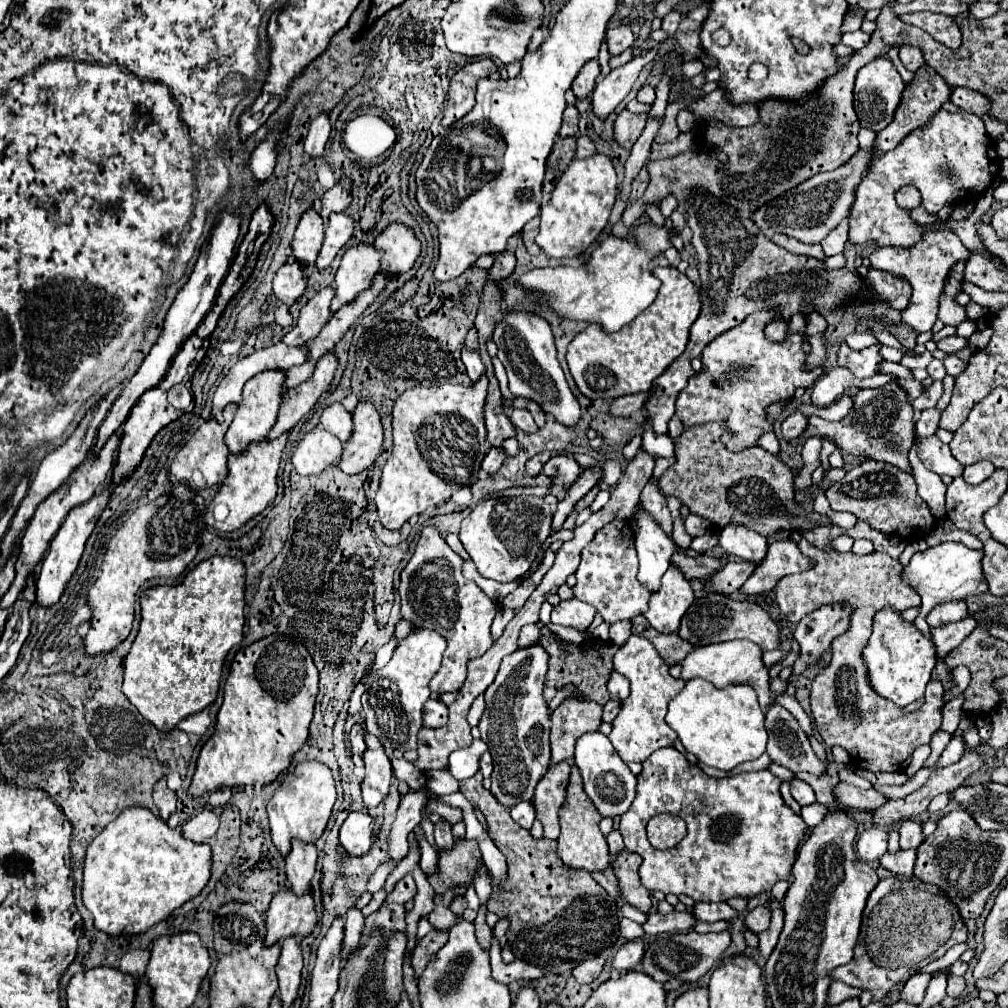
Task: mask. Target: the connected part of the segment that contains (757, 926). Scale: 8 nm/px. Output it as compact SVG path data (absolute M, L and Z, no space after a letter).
M756 906L754 910L750 910L744 918L746 928L750 928L752 932L760 934L770 926L770 918L772 918L772 910L766 906Z

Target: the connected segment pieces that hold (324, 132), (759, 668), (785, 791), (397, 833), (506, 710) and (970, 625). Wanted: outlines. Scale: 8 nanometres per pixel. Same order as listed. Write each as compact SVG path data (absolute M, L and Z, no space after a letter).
M320 114L312 124L310 124L310 132L306 136L306 144L304 144L304 152L310 158L320 158L324 154L326 142L330 136L330 124L328 124L328 116Z
M734 640L734 642L722 642L722 644L710 644L702 648L694 648L684 660L682 660L682 678L704 678L712 682L716 688L726 688L730 684L748 684L756 690L762 710L768 708L772 702L772 694L768 690L768 668L762 662L762 650L750 642L750 640Z
M782 782L780 786L780 792L784 798L784 801L786 802L786 805L792 808L796 814L800 814L801 807L799 804L794 800L794 798L791 795L790 792L790 782Z
M422 786L418 790L410 790L402 796L400 808L396 812L396 820L392 824L390 832L390 848L388 854L392 860L402 860L408 852L408 834L420 824L422 810L428 802L428 786Z
M536 642L504 656L496 680L484 692L486 708L478 728L494 760L490 790L508 808L522 800L532 800L538 780L550 768L550 708L542 696L546 672L548 652Z
M968 615L954 624L942 624L936 628L930 628L932 642L936 646L936 656L942 660L951 650L959 646L977 626L972 615Z

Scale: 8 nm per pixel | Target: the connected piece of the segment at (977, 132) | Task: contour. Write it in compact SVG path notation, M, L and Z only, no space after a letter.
M938 110L930 124L916 128L890 152L872 162L866 176L856 190L856 202L850 212L848 242L868 246L868 240L876 246L912 248L922 240L924 226L912 220L910 210L896 206L896 192L904 184L912 184L922 194L922 208L928 214L940 212L944 206L972 202L998 178L1000 158L994 148L994 140L988 136L980 116L970 112L950 114Z

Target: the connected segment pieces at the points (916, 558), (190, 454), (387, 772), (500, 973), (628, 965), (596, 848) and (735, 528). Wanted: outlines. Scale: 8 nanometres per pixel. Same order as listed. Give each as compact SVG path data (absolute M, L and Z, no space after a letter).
M942 542L934 548L912 556L910 564L902 570L902 580L922 596L922 614L926 616L934 604L948 600L964 600L970 594L982 594L988 586L982 582L982 550L970 550L964 544Z
M228 404L224 408L224 420L218 422L214 416L210 416L194 434L192 438L186 442L186 446L178 452L178 456L174 458L172 466L170 466L170 482L178 480L188 484L192 490L204 490L204 488L212 488L216 484L222 484L228 476L228 446L224 442L226 430L230 426L232 414L236 412L238 404Z
M368 748L362 758L366 766L366 776L362 780L362 798L364 798L366 808L372 810L380 806L390 792L392 764L384 748L376 748L376 750Z
M493 934L492 946L490 948L490 965L492 976L496 980L502 980L502 984L510 984L512 980L520 980L520 978L524 978L524 980L540 978L540 976L544 976L546 973L546 970L542 971L538 967L530 966L530 964L526 964L526 962L522 962L518 958L514 958L510 964L503 962L501 947Z
M642 938L626 942L614 956L614 970L626 972L636 968L642 962L644 954L646 954L646 942Z
M572 766L570 774L570 784L568 784L568 798L566 804L560 808L560 824L562 832L558 836L558 856L562 862L570 868L582 868L588 872L602 872L606 868L612 868L612 858L608 852L608 842L606 836L600 832L598 822L600 822L600 812L596 810L594 802L586 796L582 788L582 776L576 766Z
M728 524L718 530L718 546L732 556L760 564L760 560L766 556L768 542L752 528L746 528L742 524Z

